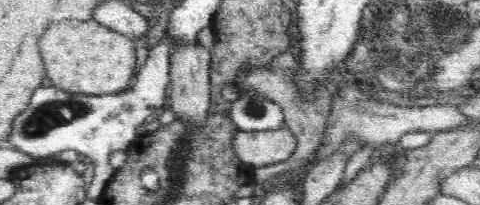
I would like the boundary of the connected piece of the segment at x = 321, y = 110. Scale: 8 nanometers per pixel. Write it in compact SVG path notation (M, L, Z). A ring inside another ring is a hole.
M289 49L277 55L266 65L266 67L254 67L254 69L246 69L246 71L240 71L243 73L235 80L235 87L239 91L253 90L255 93L259 93L264 99L268 101L274 101L279 104L284 114L284 121L286 127L288 127L294 136L296 136L296 151L290 155L286 161L280 161L278 163L271 163L264 167L258 167L254 169L254 182L262 184L268 182L275 175L283 174L286 171L292 171L298 169L298 167L309 167L309 165L315 160L316 150L320 147L324 132L326 129L326 122L331 112L333 94L326 90L320 90L318 97L314 101L303 101L299 95L297 95L296 88L294 88L294 73L297 68L296 55L291 53Z

